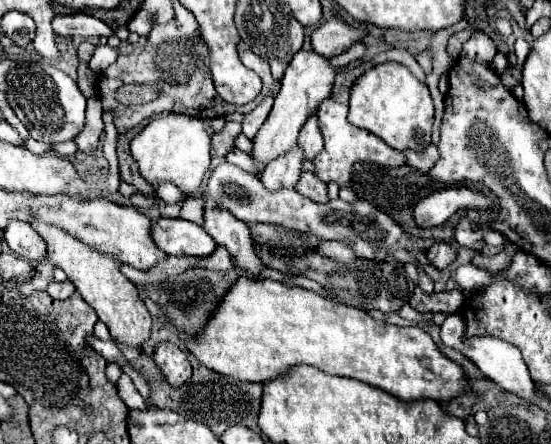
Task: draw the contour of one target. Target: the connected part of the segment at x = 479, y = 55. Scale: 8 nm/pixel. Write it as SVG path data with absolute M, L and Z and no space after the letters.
M474 32L462 46L460 56L470 58L470 60L480 60L480 62L492 62L496 54L496 44L486 32Z

